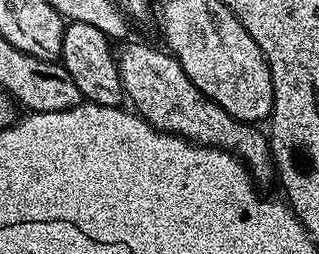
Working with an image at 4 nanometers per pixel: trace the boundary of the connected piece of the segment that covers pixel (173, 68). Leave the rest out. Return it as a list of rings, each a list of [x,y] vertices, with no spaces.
[[[129,43],[122,45],[127,47],[117,48],[116,58],[126,99],[137,114],[147,119],[157,131],[180,135],[203,147],[218,147],[231,155],[237,155],[250,168],[255,180],[262,181],[269,175],[271,178],[270,145],[267,136],[263,132],[261,135],[257,126],[232,118],[224,109],[220,109],[220,105],[200,93],[200,89],[192,85],[188,73],[184,73],[180,61],[169,50],[161,46],[149,47],[146,43]]]

